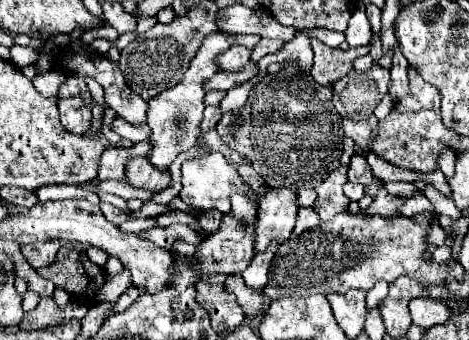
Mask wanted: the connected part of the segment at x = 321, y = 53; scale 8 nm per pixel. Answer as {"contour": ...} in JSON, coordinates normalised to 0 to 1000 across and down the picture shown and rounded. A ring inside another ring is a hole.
{"contour":[[[663,112],[663,141],[667,141],[667,194],[663,194],[663,224],[676,235],[676,247],[697,253],[719,241],[727,224],[736,224],[748,206],[748,182],[765,165],[787,159],[787,129],[765,135],[765,141],[706,141],[672,112]]]}

